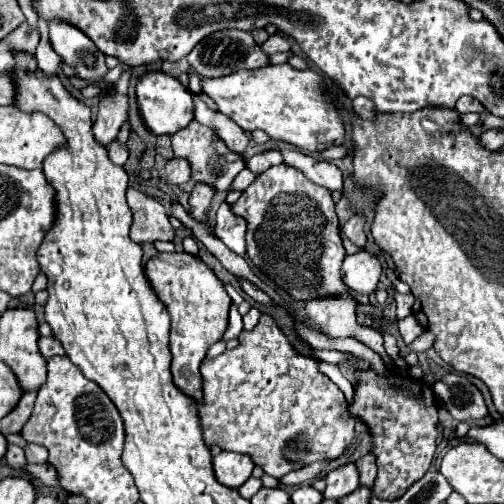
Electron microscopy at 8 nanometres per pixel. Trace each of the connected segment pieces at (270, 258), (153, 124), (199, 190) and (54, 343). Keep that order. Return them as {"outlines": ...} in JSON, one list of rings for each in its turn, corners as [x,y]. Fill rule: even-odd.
{"outlines":[[[[279,164],[259,174],[239,200],[231,204],[231,210],[247,222],[249,260],[295,300],[349,294],[341,280],[345,250],[339,238],[339,218],[327,188],[313,184],[301,170]]],[[[145,72],[139,78],[137,104],[139,104],[139,112],[141,112],[145,126],[157,136],[161,136],[161,134],[173,136],[175,132],[183,130],[195,118],[195,114],[193,114],[195,106],[193,106],[193,98],[191,98],[189,90],[177,78],[173,78],[165,72]]],[[[195,184],[195,190],[191,192],[191,198],[189,198],[189,204],[191,204],[191,216],[199,222],[209,222],[205,218],[205,210],[209,208],[211,204],[211,194],[213,194],[213,188],[209,188],[209,184]]],[[[39,338],[39,350],[43,354],[43,358],[53,358],[53,356],[63,356],[63,344],[57,338]]]]}

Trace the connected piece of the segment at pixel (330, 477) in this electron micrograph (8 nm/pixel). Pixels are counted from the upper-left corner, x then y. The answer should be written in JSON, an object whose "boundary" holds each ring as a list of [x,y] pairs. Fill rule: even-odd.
{"boundary":[[[345,464],[345,466],[329,472],[325,480],[327,480],[327,488],[325,488],[323,496],[335,498],[335,500],[351,494],[359,486],[359,476],[357,476],[355,464]]]}

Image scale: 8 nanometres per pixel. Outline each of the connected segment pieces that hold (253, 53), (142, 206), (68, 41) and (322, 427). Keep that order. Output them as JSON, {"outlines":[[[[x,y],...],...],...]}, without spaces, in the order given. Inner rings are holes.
{"outlines":[[[[221,30],[221,32],[213,32],[213,36],[207,36],[205,40],[201,40],[201,44],[197,44],[193,48],[193,52],[189,52],[187,62],[201,78],[219,78],[219,76],[227,76],[227,74],[233,74],[239,70],[255,70],[255,68],[269,66],[269,56],[265,52],[261,52],[261,46],[255,44],[251,32]]],[[[127,188],[127,204],[133,212],[133,224],[129,230],[131,240],[135,240],[137,244],[155,242],[155,240],[173,242],[175,230],[169,222],[169,214],[165,206],[159,200],[135,188]]],[[[51,20],[49,40],[53,50],[77,72],[77,76],[93,80],[95,76],[105,76],[105,54],[77,26],[61,20]]],[[[261,314],[259,324],[251,332],[241,332],[241,344],[217,358],[205,358],[201,362],[203,398],[197,404],[201,418],[203,442],[207,446],[219,446],[227,452],[239,452],[253,458],[255,466],[261,466],[265,474],[281,478],[291,470],[299,470],[319,460],[335,460],[343,454],[353,440],[355,420],[347,414],[347,400],[343,392],[317,370],[313,358],[301,356],[277,328],[275,320]]]]}

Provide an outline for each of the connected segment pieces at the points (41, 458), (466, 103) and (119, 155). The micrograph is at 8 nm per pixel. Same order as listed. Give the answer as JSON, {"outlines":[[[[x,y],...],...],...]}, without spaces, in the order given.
{"outlines":[[[[27,444],[25,446],[25,458],[27,458],[27,462],[43,464],[43,462],[47,462],[47,450],[43,446],[37,446],[37,444]]],[[[461,96],[459,100],[457,100],[457,108],[455,108],[457,112],[477,112],[477,114],[481,114],[485,108],[475,100],[475,98],[471,98],[471,96]]],[[[113,140],[113,142],[107,146],[107,154],[109,154],[109,158],[111,158],[115,164],[123,166],[123,164],[127,162],[127,158],[129,158],[129,148],[127,148],[127,144],[121,144],[119,140]]]]}

